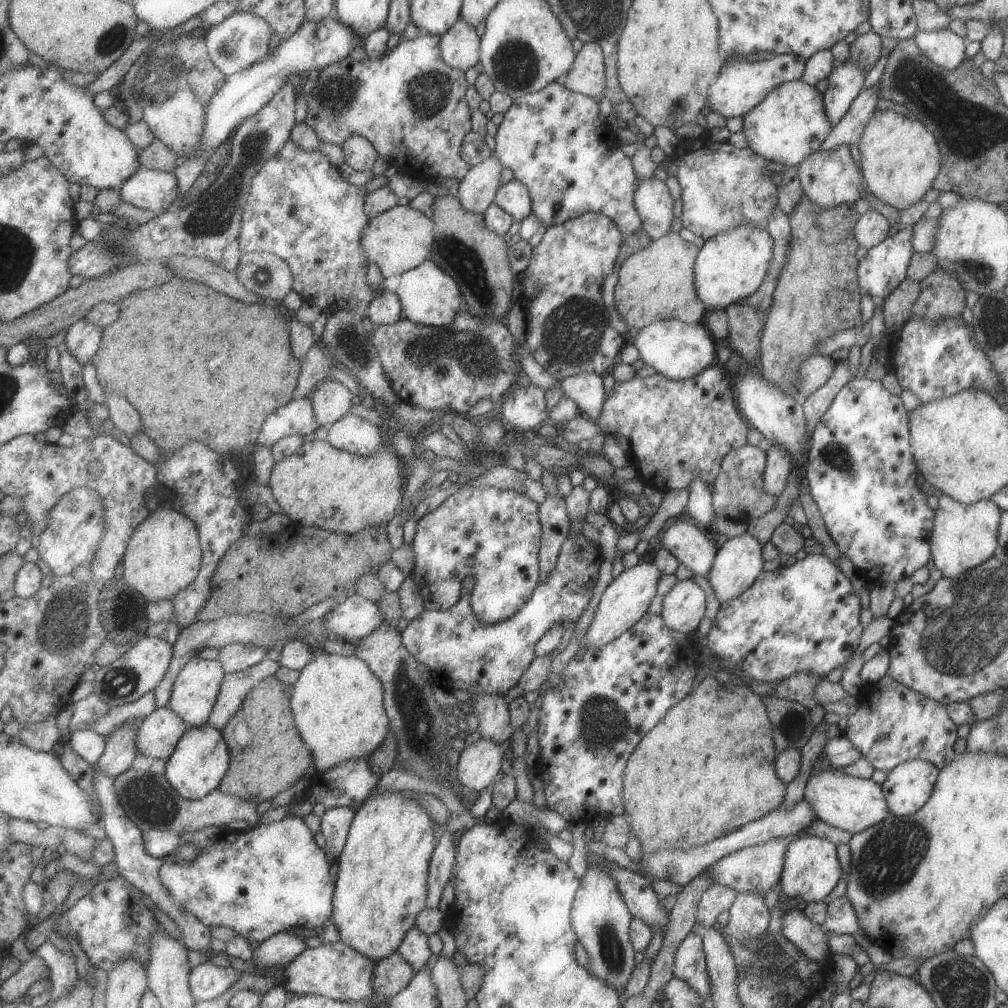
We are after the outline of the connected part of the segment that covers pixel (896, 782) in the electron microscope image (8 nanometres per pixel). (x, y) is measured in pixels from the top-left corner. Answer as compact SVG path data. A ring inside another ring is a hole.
M912 759L903 762L887 772L887 779L881 784L890 813L896 816L913 815L932 796L939 770L927 760Z

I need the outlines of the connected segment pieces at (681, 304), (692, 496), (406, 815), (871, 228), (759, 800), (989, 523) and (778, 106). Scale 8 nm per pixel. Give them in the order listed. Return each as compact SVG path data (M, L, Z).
M670 232L624 260L617 269L619 280L615 286L615 308L629 327L642 330L657 320L701 322L707 308L698 298L695 287L694 265L698 251L696 245L684 240L679 233Z
M692 478L689 488L688 514L706 529L711 528L711 523L716 518L716 510L713 506L712 487L706 484L702 478Z
M380 792L364 803L336 868L338 879L333 917L342 933L342 941L377 963L401 952L406 936L418 926L420 914L428 908L430 872L438 843L434 818L418 800L406 796L404 792Z
M869 208L860 215L854 227L854 236L856 236L858 244L869 249L889 237L890 226L890 222L884 218L883 214Z
M718 670L714 675L705 676L698 687L687 694L678 704L675 704L664 715L664 718L652 728L651 732L644 736L634 754L628 760L626 775L623 777L623 801L626 805L626 815L631 818L631 831L638 838L643 853L651 853L656 849L686 850L692 846L704 846L717 838L722 838L749 822L760 820L763 816L780 807L784 802L786 786L776 776L775 764L778 750L773 739L773 726L768 716L767 708L762 700L746 683L739 679L737 673Z
M948 495L940 496L930 535L931 556L944 577L958 578L994 557L998 548L1001 508L990 498L966 505Z
M801 78L773 88L744 116L743 133L756 154L787 166L798 166L807 156L820 151L832 124L824 110L823 94Z

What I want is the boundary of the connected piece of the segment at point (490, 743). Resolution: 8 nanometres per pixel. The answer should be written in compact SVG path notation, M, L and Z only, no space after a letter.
M482 736L475 743L468 743L461 753L457 776L464 786L481 792L495 786L504 768L504 758L506 758L505 745Z

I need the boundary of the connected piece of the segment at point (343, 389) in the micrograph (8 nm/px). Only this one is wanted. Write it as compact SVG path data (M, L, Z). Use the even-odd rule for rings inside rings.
M333 378L323 382L311 396L320 424L328 429L350 413L352 406L358 402L358 397L346 384Z

